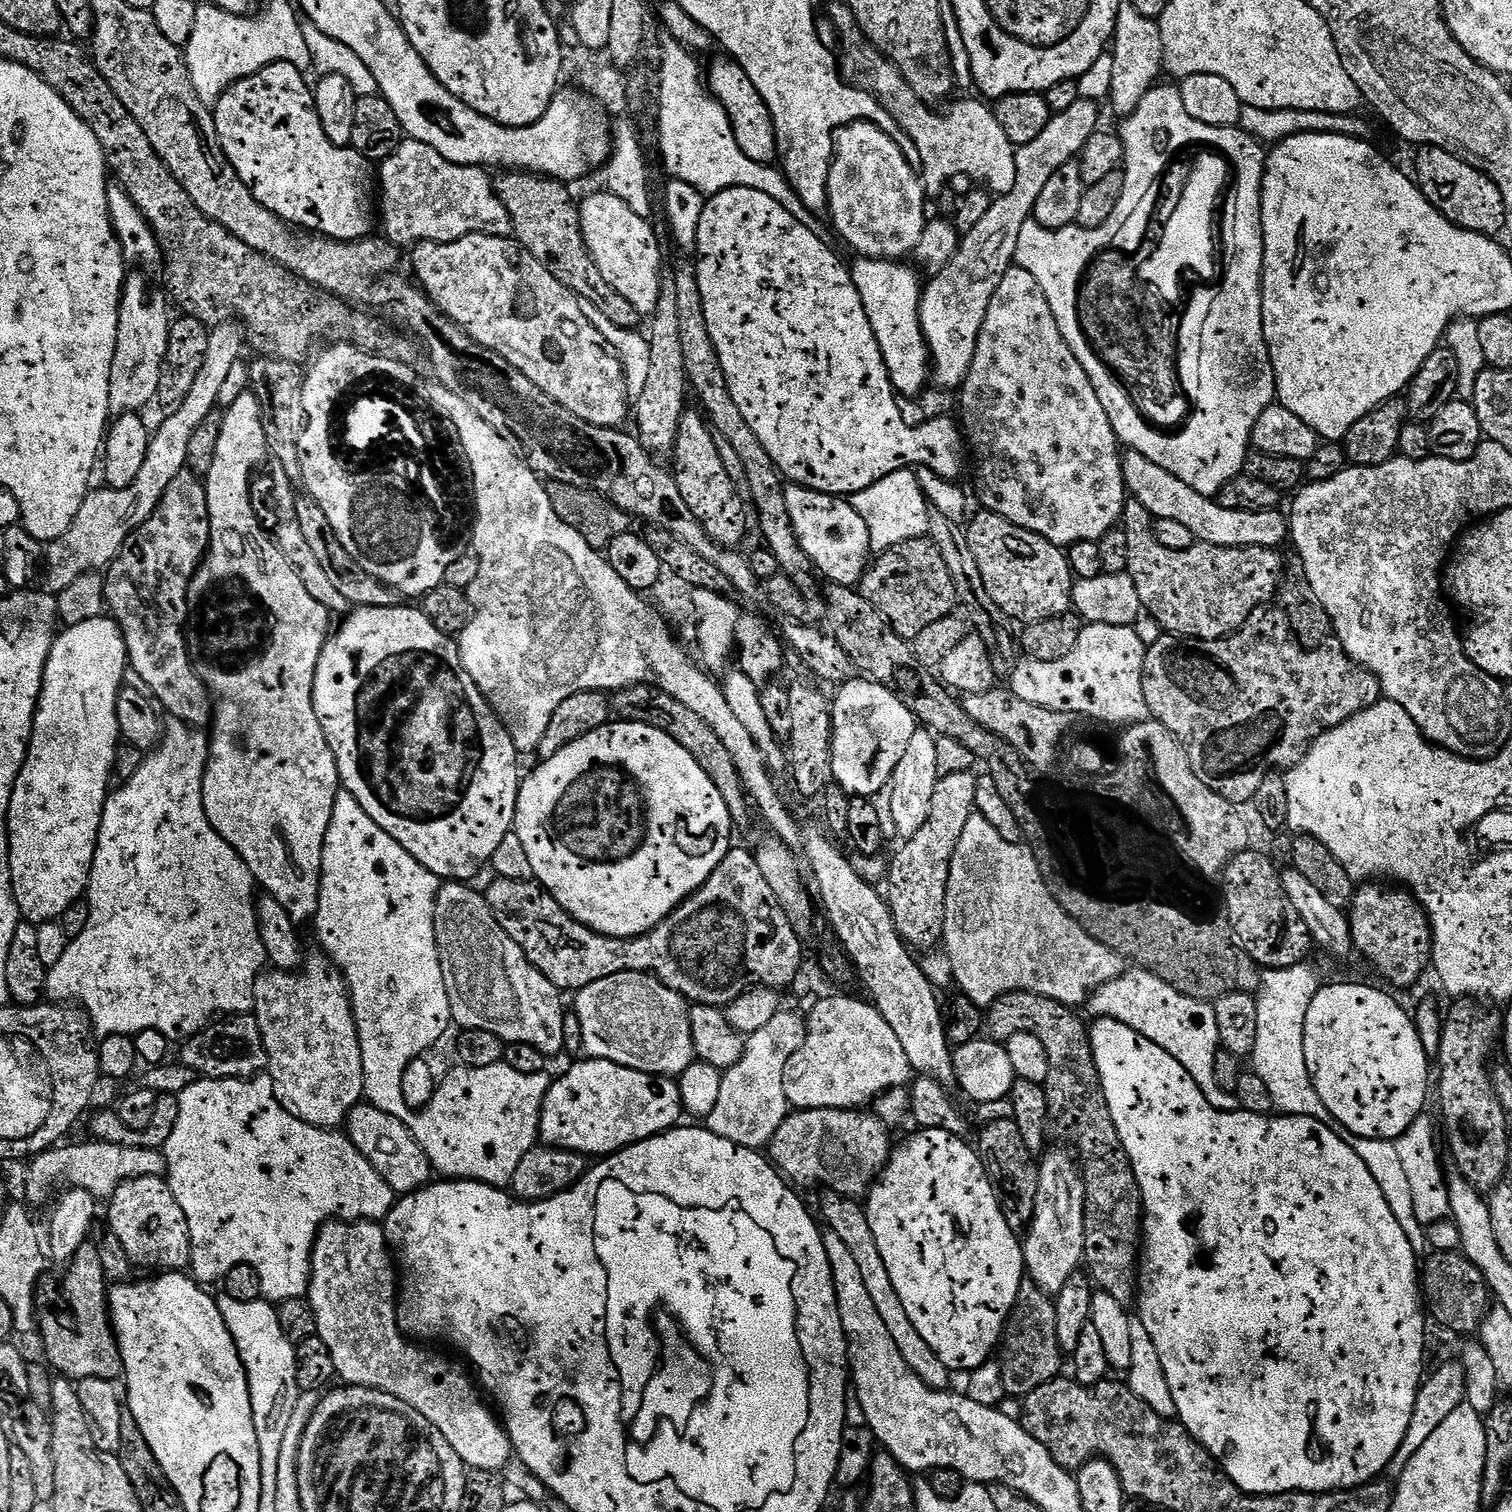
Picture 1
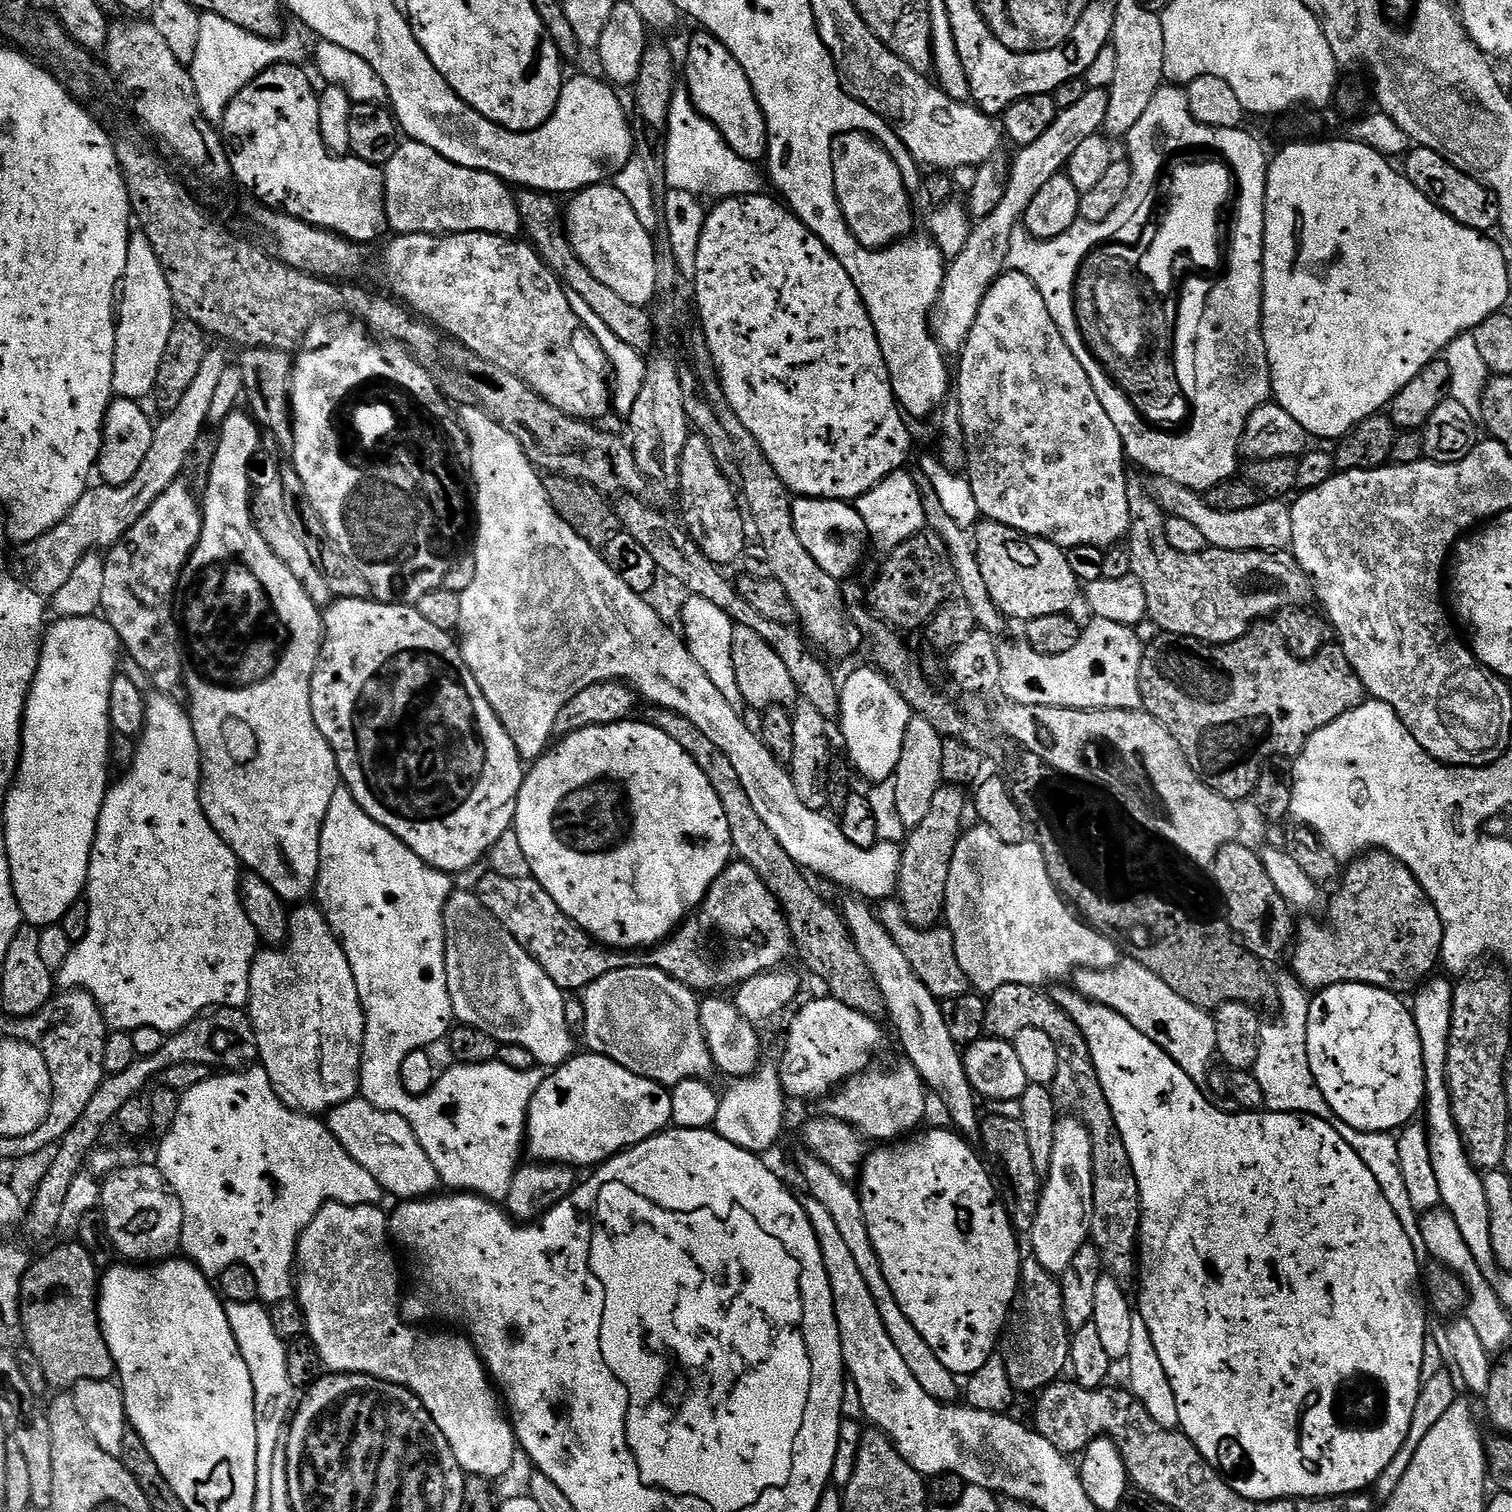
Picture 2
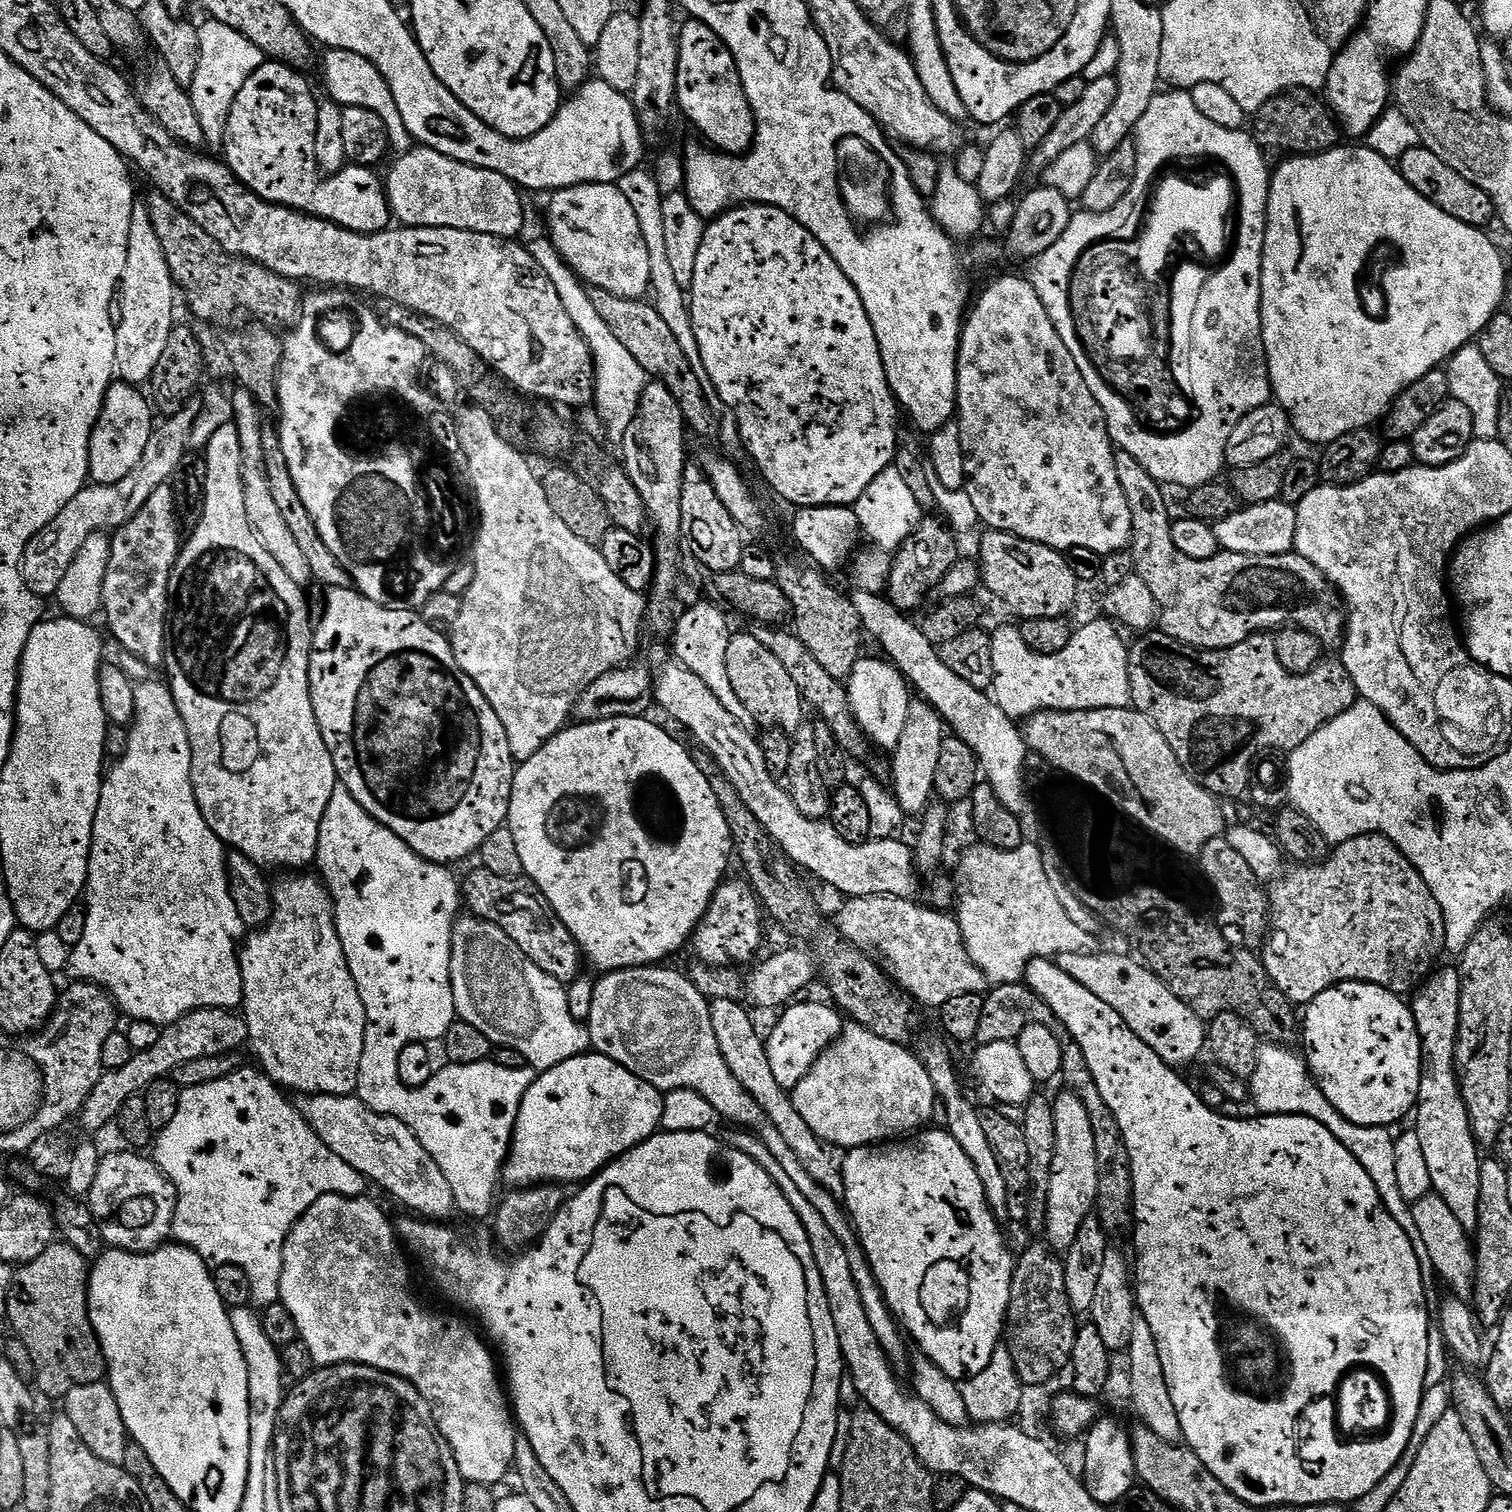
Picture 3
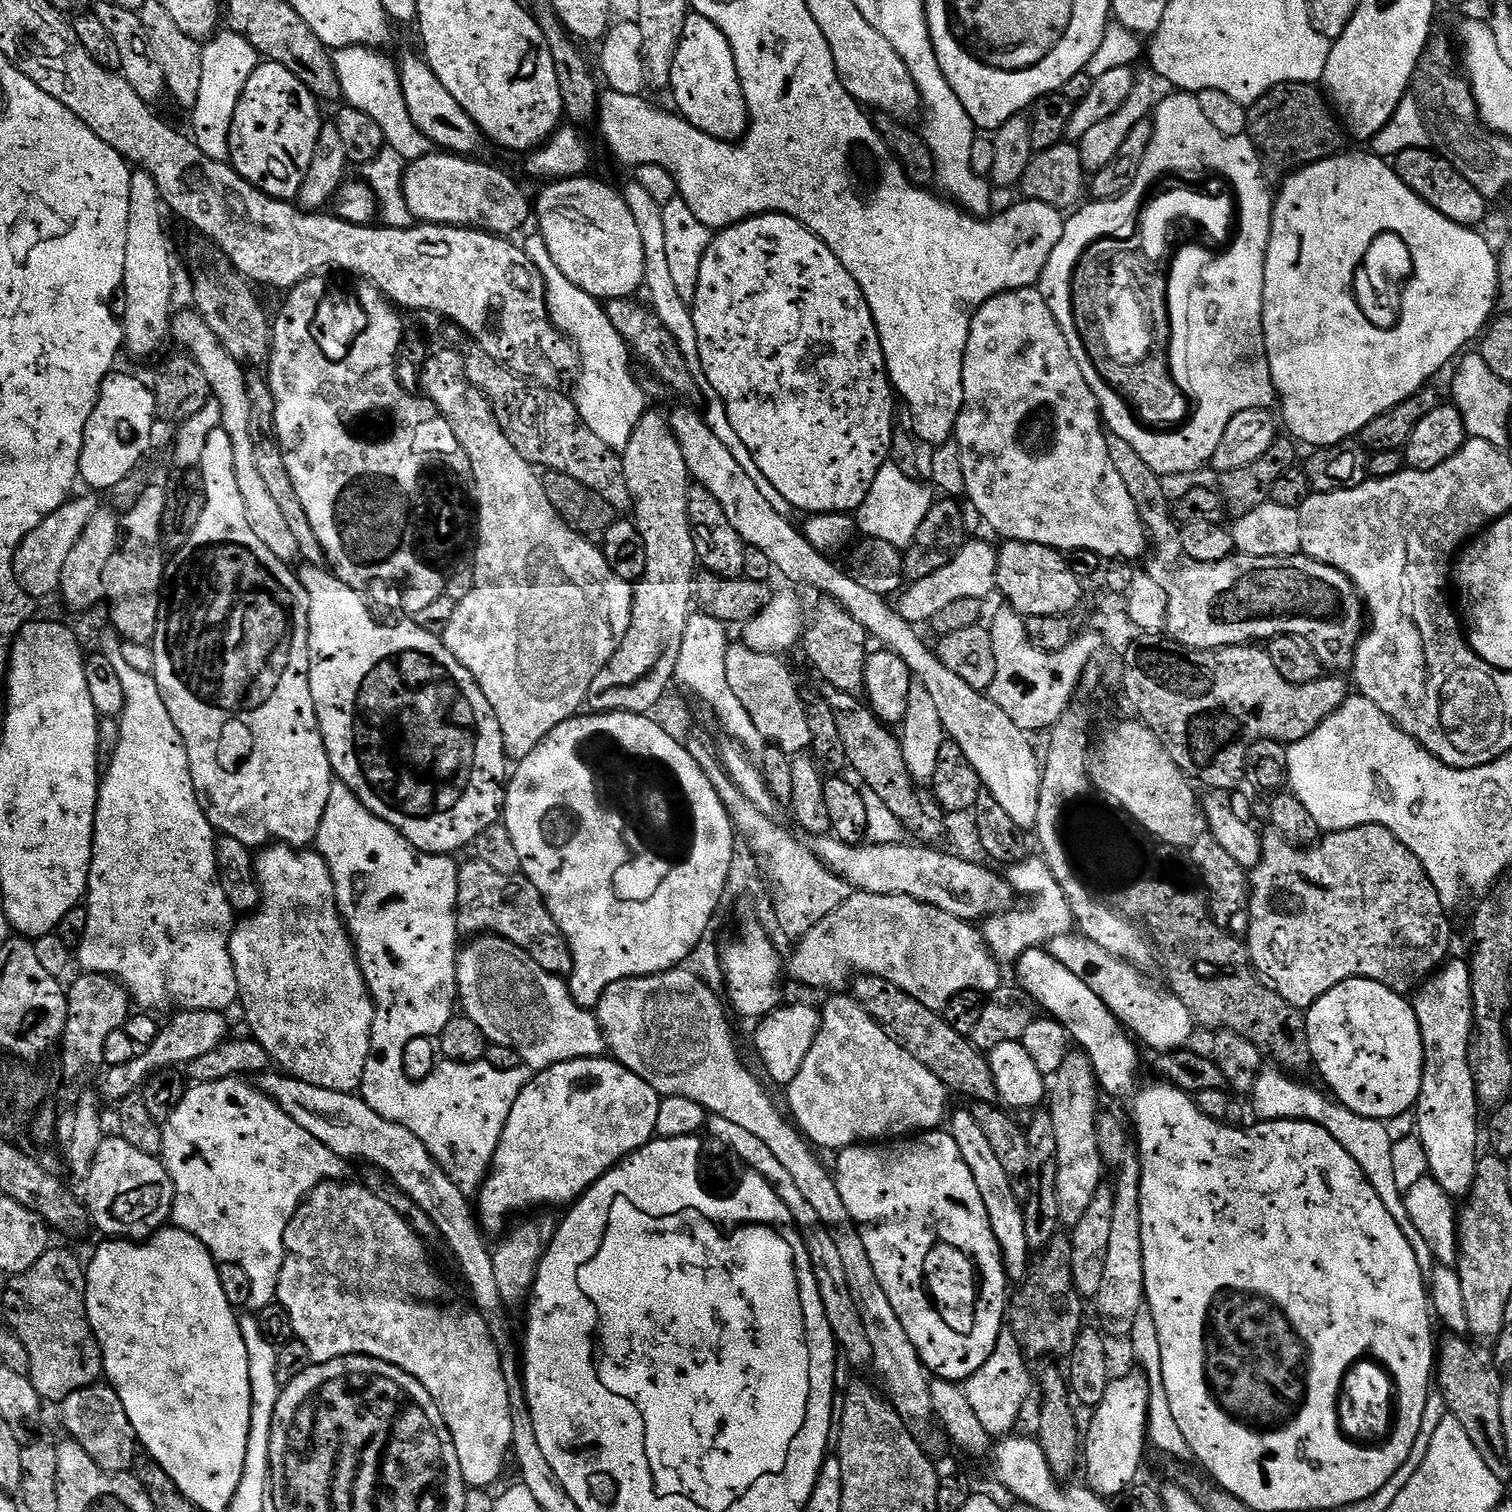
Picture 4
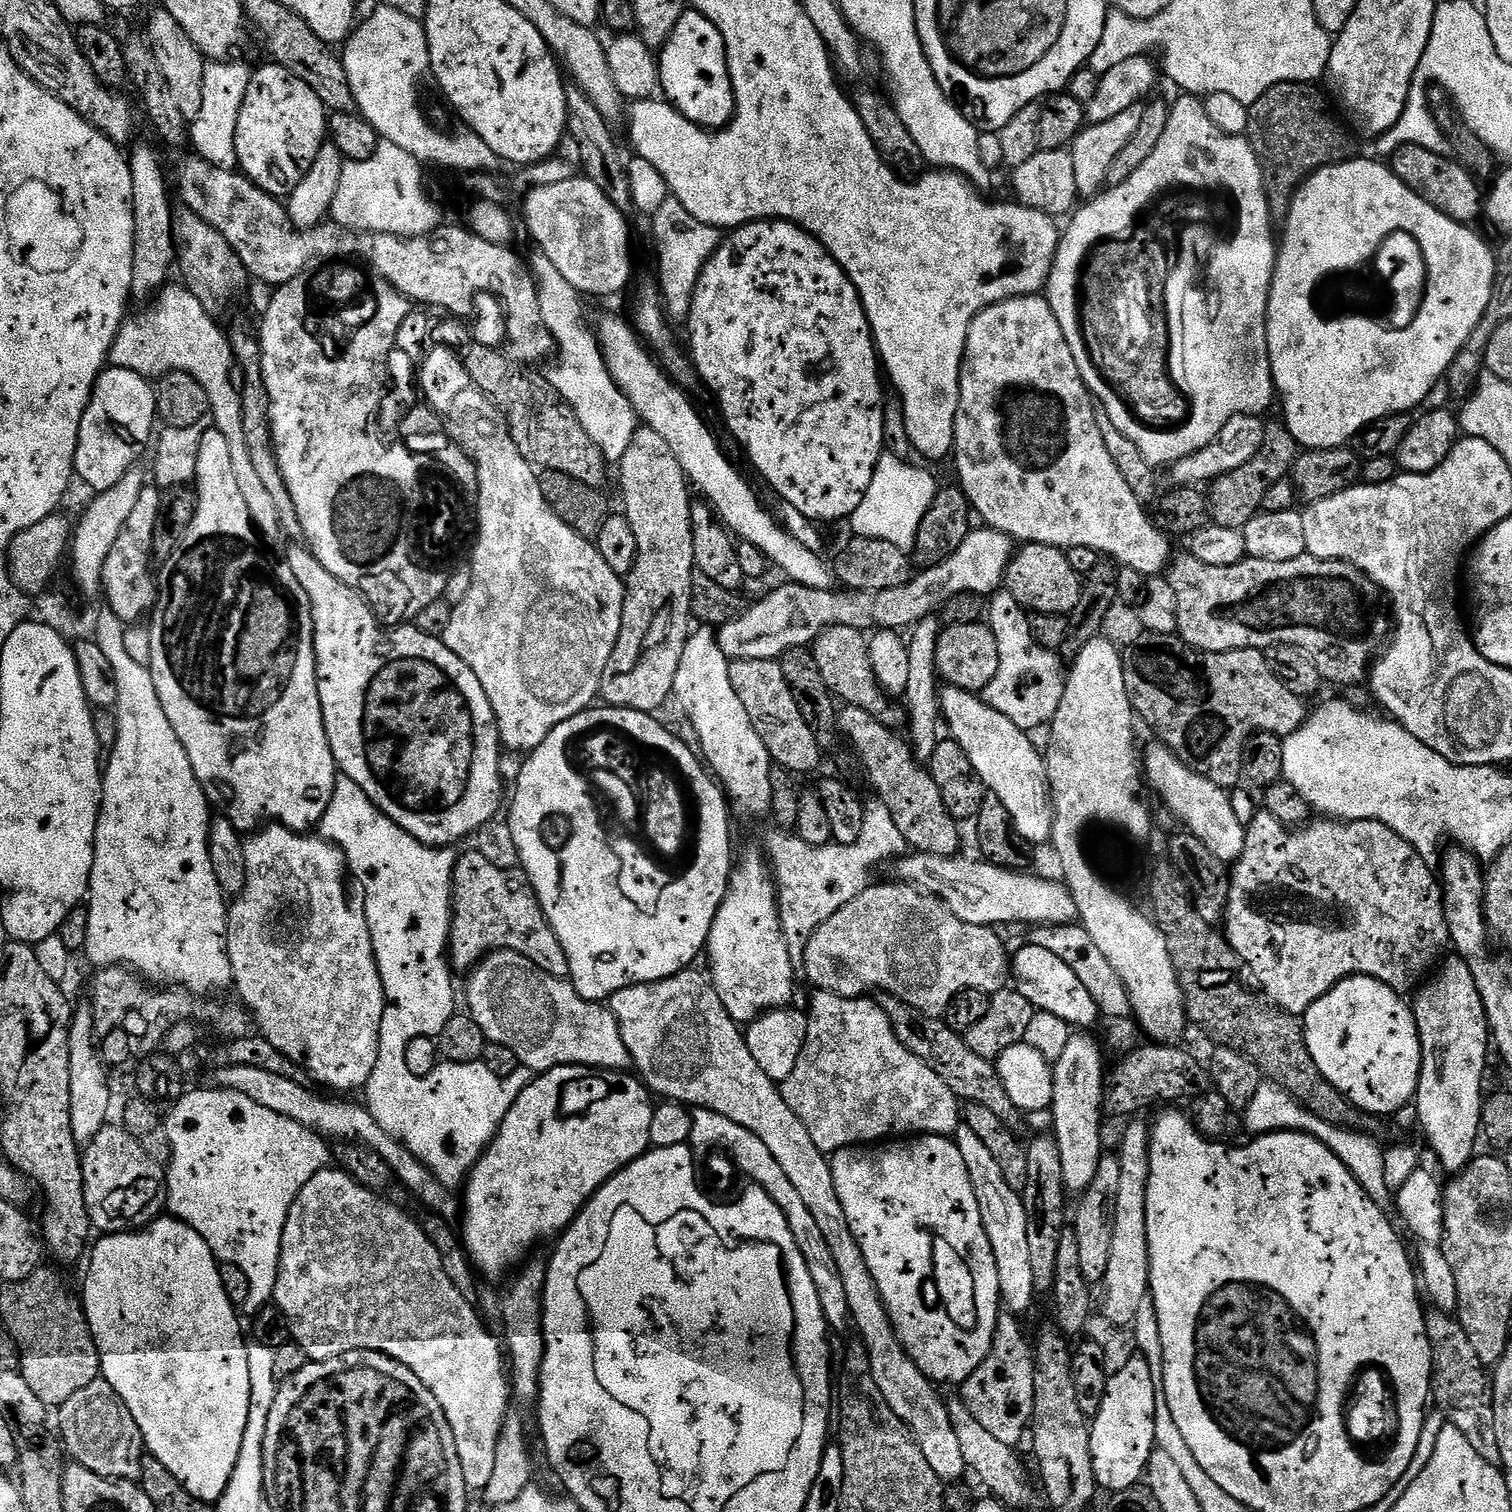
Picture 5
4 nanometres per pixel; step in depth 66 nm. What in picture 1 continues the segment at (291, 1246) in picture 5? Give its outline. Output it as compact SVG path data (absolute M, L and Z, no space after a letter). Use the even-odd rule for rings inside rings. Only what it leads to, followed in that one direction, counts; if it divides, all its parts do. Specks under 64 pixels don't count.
M331 1219L320 1225L312 1247L312 1280L308 1283L306 1298L314 1310L316 1335L322 1338L322 1342L326 1342L330 1358L334 1358L336 1376L344 1379L341 1381L345 1385L361 1384L367 1388L377 1388L386 1394L394 1394L394 1398L402 1398L406 1406L414 1406L422 1418L430 1418L430 1422L442 1430L442 1438L454 1446L454 1454L458 1454L458 1458L462 1458L469 1469L477 1468L494 1473L507 1469L514 1453L508 1433L497 1413L484 1405L485 1397L478 1391L471 1375L468 1377L454 1361L436 1352L427 1352L424 1349L427 1347L413 1342L401 1332L396 1325L397 1295L398 1272L383 1227L379 1223L371 1220L353 1222Z

